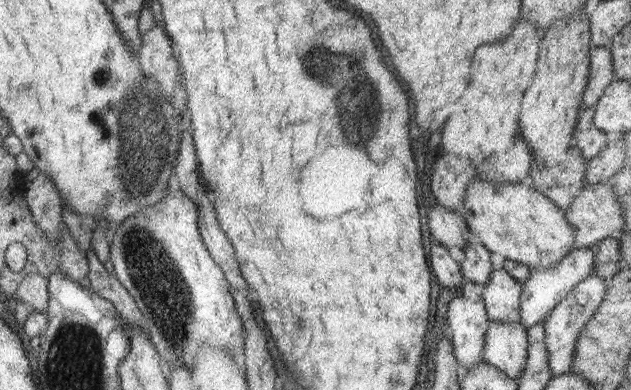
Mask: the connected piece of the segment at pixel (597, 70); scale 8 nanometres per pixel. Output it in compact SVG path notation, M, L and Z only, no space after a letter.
M607 47L590 48L590 72L587 87L583 90L582 108L594 108L604 89L615 79L611 51Z

